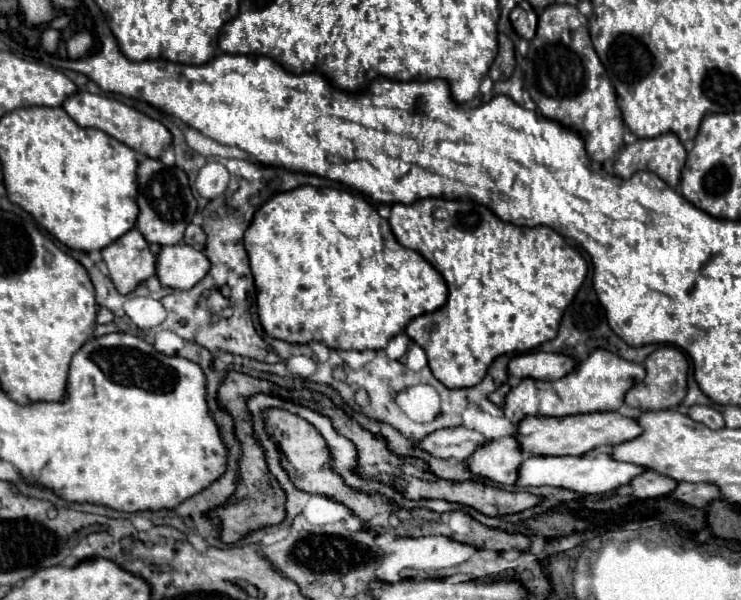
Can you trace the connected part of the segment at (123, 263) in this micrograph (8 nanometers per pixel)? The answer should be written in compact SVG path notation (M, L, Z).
M129 230L117 242L101 250L111 280L119 294L129 294L155 274L155 256L139 230Z

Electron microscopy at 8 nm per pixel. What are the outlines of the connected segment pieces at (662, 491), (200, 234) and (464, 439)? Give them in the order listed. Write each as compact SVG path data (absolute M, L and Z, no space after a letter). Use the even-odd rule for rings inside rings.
M643 472L639 476L635 476L631 482L629 482L635 498L659 498L659 496L667 496L669 492L673 492L673 488L677 486L675 480L667 478L667 476L661 476L657 472Z
M189 224L187 230L185 230L185 238L183 238L189 246L197 248L197 250L203 250L205 246L205 232L197 226L197 224Z
M455 426L455 428L441 428L427 434L423 440L415 442L415 448L421 448L441 460L451 460L451 458L463 460L475 450L475 446L483 442L487 442L483 434L475 430L467 430L463 426Z

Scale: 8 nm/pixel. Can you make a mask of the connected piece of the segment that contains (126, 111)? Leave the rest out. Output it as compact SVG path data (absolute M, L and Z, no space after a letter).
M77 92L77 94L69 96L61 106L81 128L103 130L109 136L117 138L119 142L127 144L139 156L159 158L161 152L171 146L171 132L159 120L153 120L153 118L141 114L139 110L135 110L135 108L115 100L115 98L99 96L99 94L91 94L91 92Z

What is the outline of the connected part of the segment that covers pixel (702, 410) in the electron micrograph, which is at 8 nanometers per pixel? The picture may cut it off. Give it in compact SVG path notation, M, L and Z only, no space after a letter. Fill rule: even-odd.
M691 406L689 408L689 416L695 422L701 422L701 424L713 428L713 430L719 430L719 428L725 426L723 414L717 408L711 408L711 406Z

